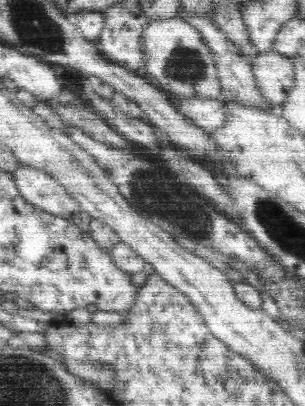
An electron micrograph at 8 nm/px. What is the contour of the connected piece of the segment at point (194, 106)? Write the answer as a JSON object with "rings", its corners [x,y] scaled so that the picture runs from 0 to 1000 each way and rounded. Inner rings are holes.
{"rings":[[[567,239],[574,266],[639,308],[682,328],[744,303],[738,256],[728,244],[695,246],[659,239]]]}

